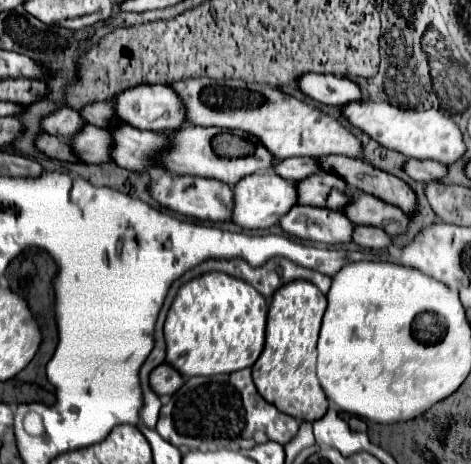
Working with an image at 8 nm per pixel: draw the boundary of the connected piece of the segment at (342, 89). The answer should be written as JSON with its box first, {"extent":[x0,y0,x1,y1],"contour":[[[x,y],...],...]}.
{"extent":[296,72,364,106],"contour":[[[308,72],[308,74],[298,76],[296,84],[302,94],[310,96],[312,100],[316,100],[320,104],[342,106],[346,102],[354,102],[354,100],[364,98],[364,94],[360,92],[360,88],[354,82],[350,82],[348,78],[332,76],[332,74]]]}

